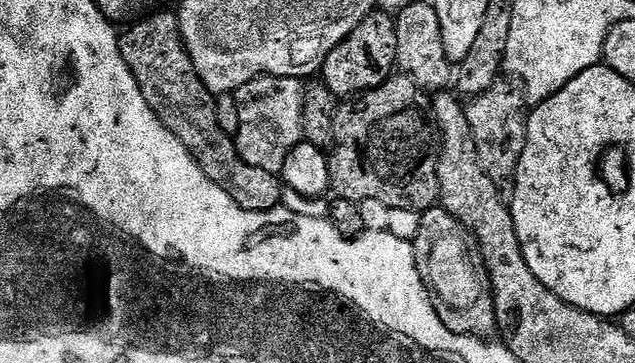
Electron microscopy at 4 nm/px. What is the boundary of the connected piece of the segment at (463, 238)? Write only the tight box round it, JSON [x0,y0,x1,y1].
[412,207,497,335]

